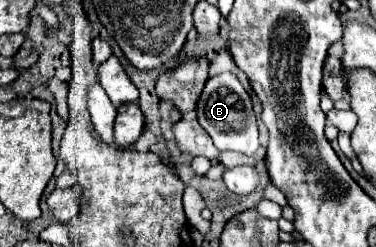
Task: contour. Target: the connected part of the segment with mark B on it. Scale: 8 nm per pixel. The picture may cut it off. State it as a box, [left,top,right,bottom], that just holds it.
[195,72,259,156]

